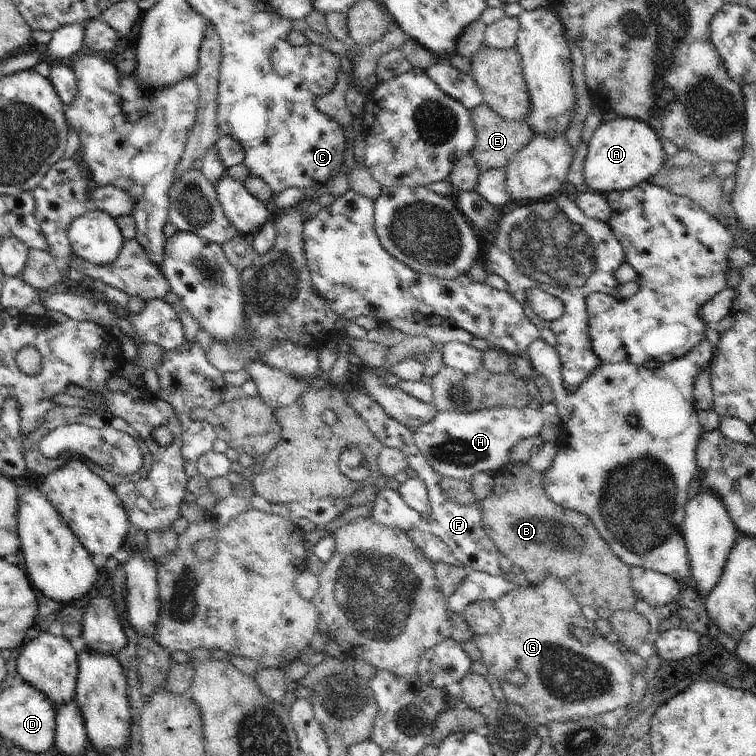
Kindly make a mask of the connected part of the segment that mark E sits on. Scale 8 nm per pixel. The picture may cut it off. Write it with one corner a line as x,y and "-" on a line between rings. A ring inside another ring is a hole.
484,104
473,108
470,111
470,118
472,118
476,129
476,146
472,148
470,154
481,172
500,167
506,168
510,164
510,160
533,137
533,130
528,126
525,119
508,122

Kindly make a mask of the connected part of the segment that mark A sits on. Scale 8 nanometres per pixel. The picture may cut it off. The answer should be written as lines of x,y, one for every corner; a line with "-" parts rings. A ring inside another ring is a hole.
618,116
610,121
602,121
591,137
585,157
584,178
587,186
598,193
626,192
658,174
666,162
659,135
646,122
630,117

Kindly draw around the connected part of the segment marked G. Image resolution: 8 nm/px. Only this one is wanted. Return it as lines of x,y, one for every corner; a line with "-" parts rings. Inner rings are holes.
548,574
536,585
517,586
495,601
495,605
501,614
500,626
484,636
474,638
482,653
480,661
500,681
506,701
520,704
524,712
532,717
534,725
575,721
584,717
597,719
606,712
623,713
626,710
633,696
632,678
635,672
632,665
612,641
606,640
594,628
595,625
582,616
580,603
558,578
-
515,669
522,670
526,675
526,682
522,686
516,686
506,678
506,674

